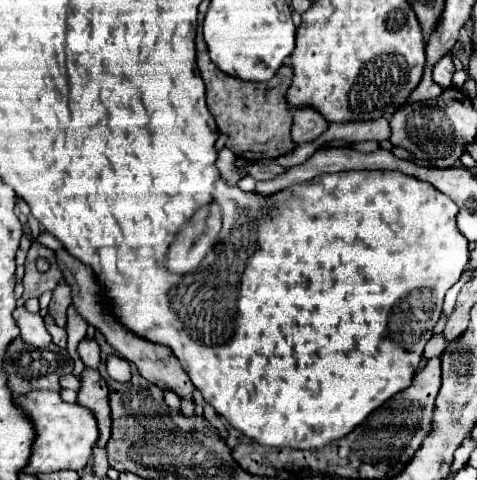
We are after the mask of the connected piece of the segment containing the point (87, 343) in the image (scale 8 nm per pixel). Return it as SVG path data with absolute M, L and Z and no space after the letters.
M82 340L78 344L78 356L86 368L98 368L100 364L100 348L94 340Z

